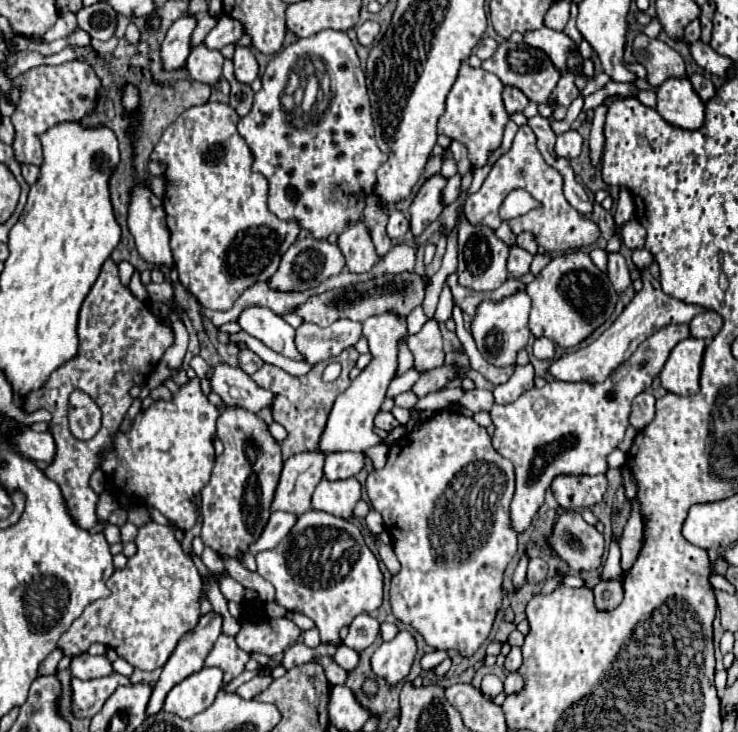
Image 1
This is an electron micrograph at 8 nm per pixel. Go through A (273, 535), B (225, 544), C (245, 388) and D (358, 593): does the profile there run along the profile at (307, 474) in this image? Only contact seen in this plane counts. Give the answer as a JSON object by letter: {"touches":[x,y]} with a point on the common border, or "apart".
{"A":{"touches":[284,511]},"B":{"touches":[275,488]},"C":"apart","D":{"touches":[304,511]}}

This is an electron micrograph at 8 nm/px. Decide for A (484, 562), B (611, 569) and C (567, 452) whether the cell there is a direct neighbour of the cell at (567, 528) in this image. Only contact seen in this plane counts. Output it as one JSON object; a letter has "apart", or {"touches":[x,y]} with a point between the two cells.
{"A":"apart","B":{"touches":[604,555]},"C":"apart"}

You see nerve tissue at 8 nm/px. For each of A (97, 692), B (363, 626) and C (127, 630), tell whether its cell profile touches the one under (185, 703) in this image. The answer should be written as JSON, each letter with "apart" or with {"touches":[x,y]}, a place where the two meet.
{"A":"apart","B":"apart","C":"apart"}

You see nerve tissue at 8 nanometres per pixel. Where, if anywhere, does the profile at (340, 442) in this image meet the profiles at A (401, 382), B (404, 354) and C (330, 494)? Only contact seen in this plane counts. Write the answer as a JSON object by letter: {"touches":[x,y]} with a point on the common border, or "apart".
{"A":{"touches":[388,385]},"B":{"touches":[397,354]},"C":"apart"}

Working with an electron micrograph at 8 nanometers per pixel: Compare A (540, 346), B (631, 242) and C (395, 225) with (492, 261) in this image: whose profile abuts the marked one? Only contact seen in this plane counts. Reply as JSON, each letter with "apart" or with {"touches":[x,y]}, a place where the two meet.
{"A":"apart","B":"apart","C":"apart"}

